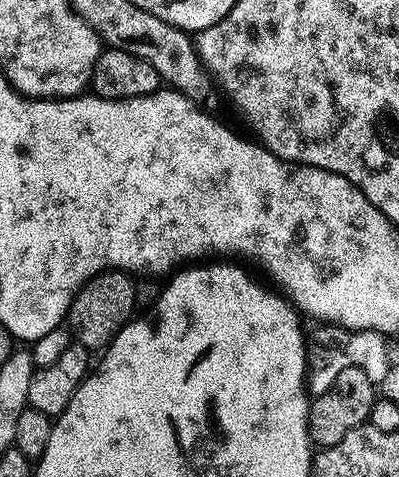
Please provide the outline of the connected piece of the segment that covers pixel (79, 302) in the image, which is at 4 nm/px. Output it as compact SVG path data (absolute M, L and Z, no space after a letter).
M110 269L82 284L82 289L70 304L68 328L77 344L91 351L105 350L114 336L129 325L136 313L135 278L120 269Z

